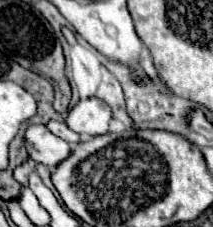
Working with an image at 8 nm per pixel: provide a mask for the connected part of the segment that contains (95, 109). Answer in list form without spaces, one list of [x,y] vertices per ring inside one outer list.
[[[91,97],[91,99],[81,99],[69,113],[67,113],[67,127],[77,131],[79,135],[85,137],[97,137],[105,135],[109,129],[111,121],[111,109],[105,101]]]

